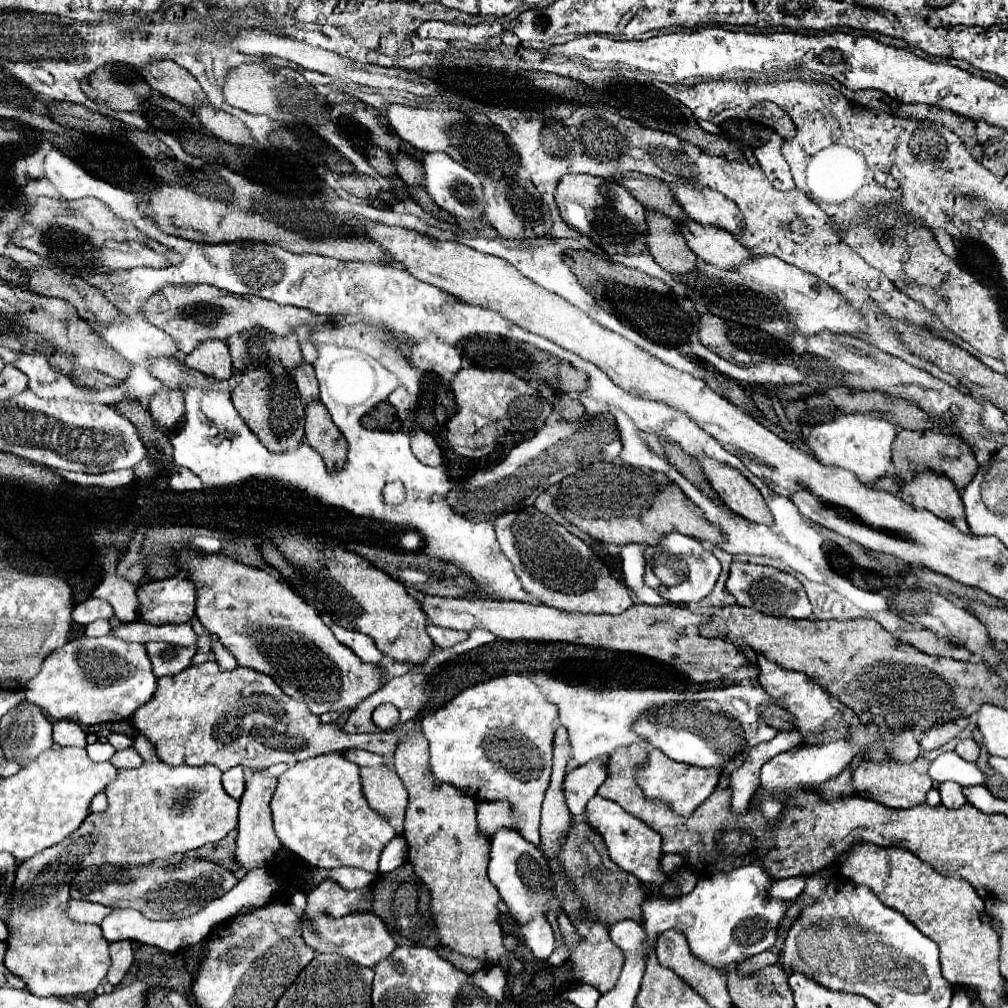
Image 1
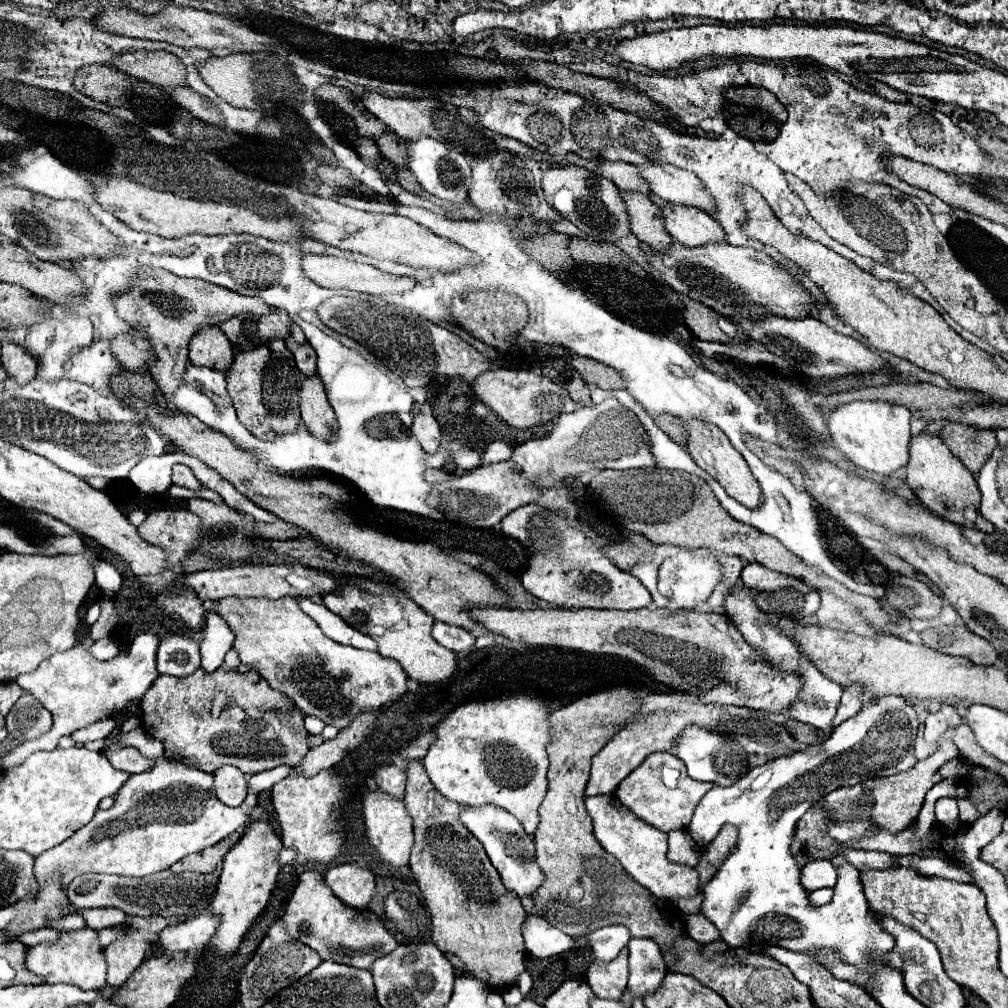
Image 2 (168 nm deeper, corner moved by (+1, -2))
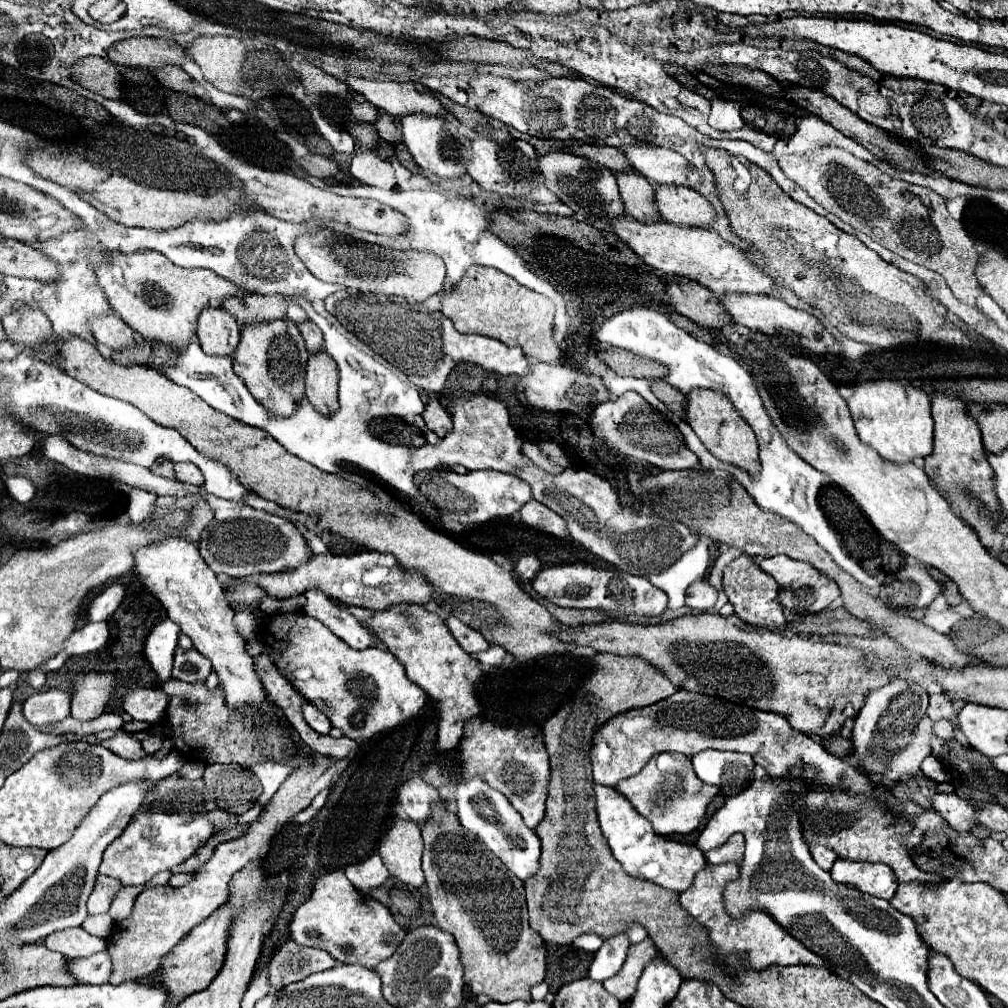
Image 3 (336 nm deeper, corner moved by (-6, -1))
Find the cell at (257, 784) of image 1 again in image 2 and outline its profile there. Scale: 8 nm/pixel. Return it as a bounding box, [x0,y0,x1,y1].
[208,820,282,958]

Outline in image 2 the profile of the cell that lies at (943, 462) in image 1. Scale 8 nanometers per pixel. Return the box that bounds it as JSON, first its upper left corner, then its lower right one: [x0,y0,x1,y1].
[928,420,998,474]

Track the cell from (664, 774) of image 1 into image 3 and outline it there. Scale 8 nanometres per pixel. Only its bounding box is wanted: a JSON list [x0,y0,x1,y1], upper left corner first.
[617,753,719,837]

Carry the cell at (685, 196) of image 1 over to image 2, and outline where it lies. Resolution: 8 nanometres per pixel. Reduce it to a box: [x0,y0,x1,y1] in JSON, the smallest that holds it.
[640,164,714,212]

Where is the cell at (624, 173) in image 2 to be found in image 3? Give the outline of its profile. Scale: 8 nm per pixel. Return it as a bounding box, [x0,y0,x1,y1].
[527,137,635,173]

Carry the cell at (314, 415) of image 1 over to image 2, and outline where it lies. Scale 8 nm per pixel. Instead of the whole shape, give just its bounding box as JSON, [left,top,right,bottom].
[300,374,338,440]

